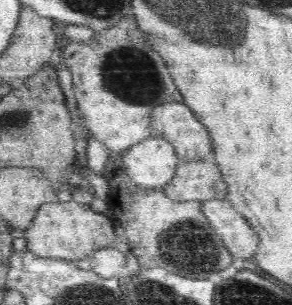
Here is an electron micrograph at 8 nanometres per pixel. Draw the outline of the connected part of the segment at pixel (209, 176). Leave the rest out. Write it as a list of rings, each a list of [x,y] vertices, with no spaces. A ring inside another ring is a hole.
[[[207,160],[179,162],[173,178],[161,190],[174,202],[203,202],[227,196],[221,170]]]

